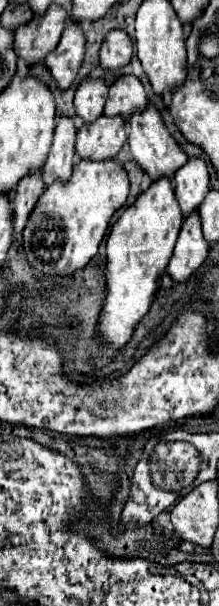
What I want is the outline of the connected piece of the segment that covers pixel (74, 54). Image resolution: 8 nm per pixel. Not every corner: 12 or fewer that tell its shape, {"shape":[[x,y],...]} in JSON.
{"shape":[[68,21],[46,67],[68,89],[86,53],[86,35]]}

